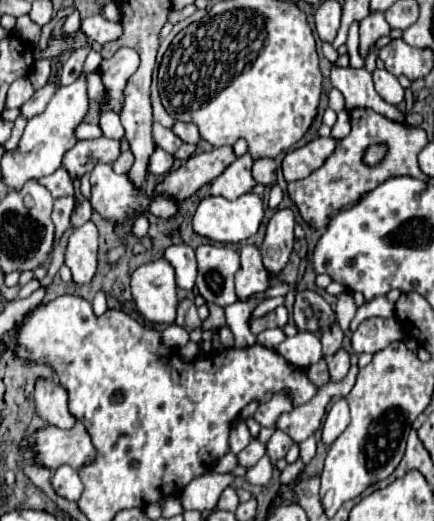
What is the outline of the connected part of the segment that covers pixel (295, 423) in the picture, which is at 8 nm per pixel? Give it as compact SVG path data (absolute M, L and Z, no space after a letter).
M351 366L349 374L341 382L329 382L321 386L315 398L311 398L311 402L297 406L293 412L281 414L277 420L277 428L283 430L293 442L303 442L305 438L309 438L321 426L321 420L325 416L325 406L331 400L331 396L335 396L333 392L349 392L355 384L357 372L359 368Z

